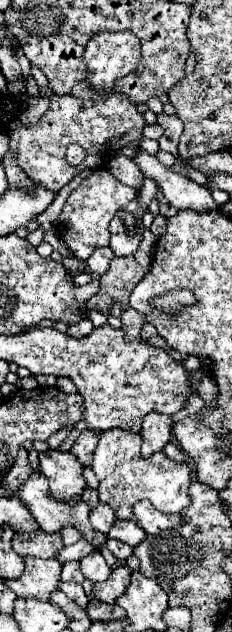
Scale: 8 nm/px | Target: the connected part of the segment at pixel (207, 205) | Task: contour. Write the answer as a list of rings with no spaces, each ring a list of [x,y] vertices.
[[[138,150],[132,160],[146,178],[156,182],[170,206],[178,210],[188,208],[194,212],[208,212],[216,208],[216,202],[206,186],[200,186],[188,176],[166,168],[154,154]]]

